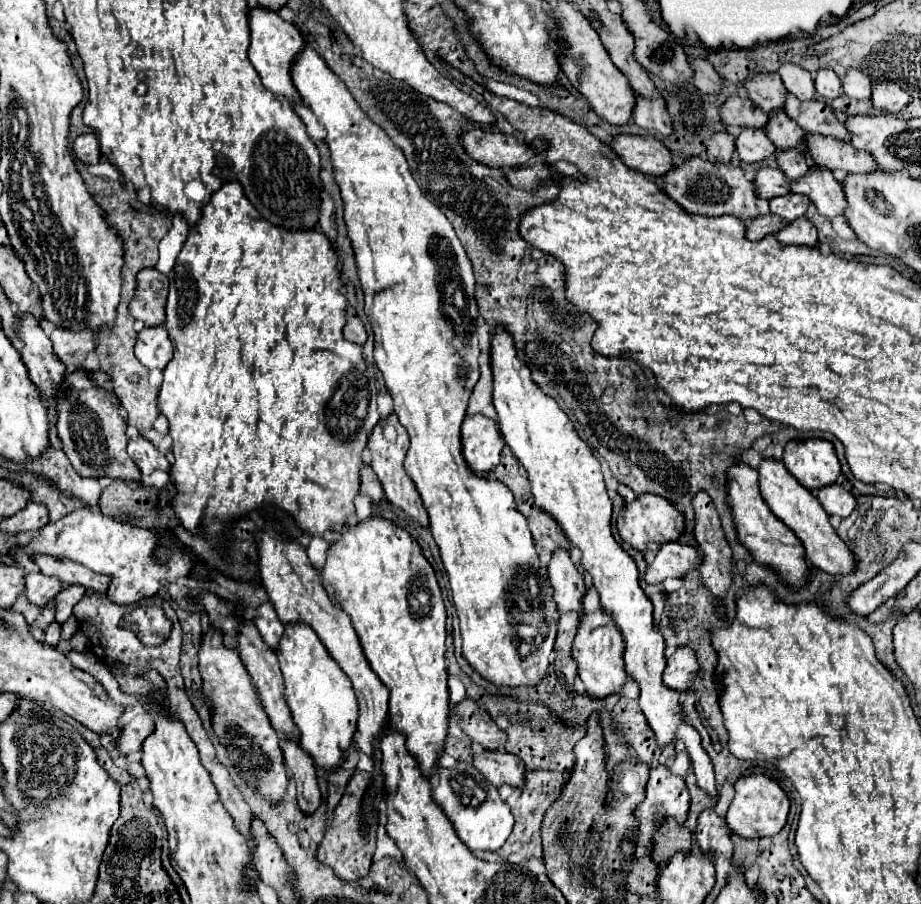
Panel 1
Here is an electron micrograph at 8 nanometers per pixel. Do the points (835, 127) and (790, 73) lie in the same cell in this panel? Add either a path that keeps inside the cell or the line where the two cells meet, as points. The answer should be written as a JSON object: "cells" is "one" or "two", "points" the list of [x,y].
{"cells":"two","points":[[787,93],[793,94],[799,101],[802,102],[813,100],[817,97]]}

